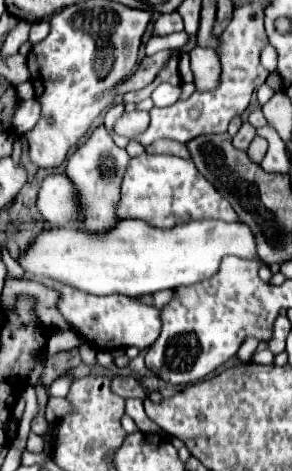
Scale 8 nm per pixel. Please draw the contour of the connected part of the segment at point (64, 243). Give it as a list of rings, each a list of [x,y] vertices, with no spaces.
[[[133,218],[119,222],[107,234],[85,234],[83,230],[51,228],[43,230],[27,254],[19,256],[19,264],[35,274],[49,276],[59,284],[75,286],[91,294],[125,294],[145,296],[165,288],[191,286],[213,278],[221,258],[237,256],[259,262],[259,278],[269,282],[271,270],[257,258],[257,242],[249,226],[223,220],[189,220],[169,230],[159,230],[145,220]]]

